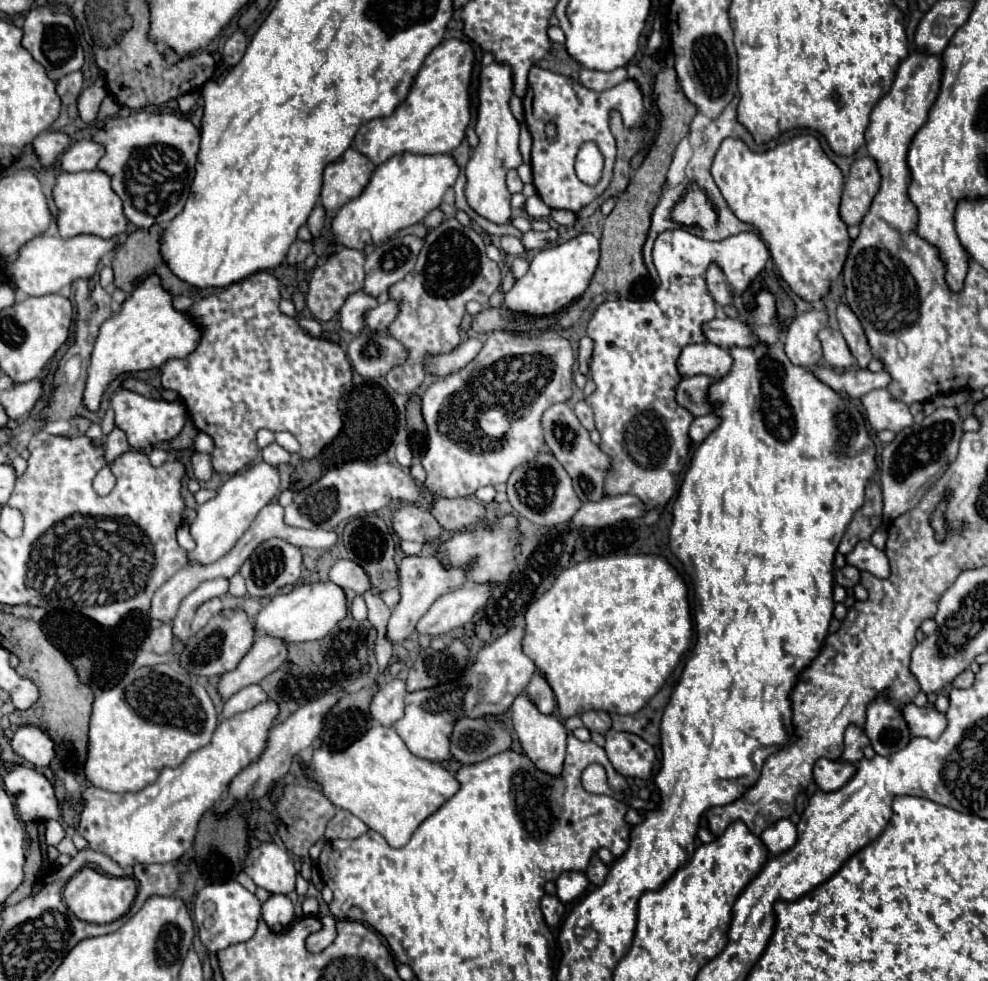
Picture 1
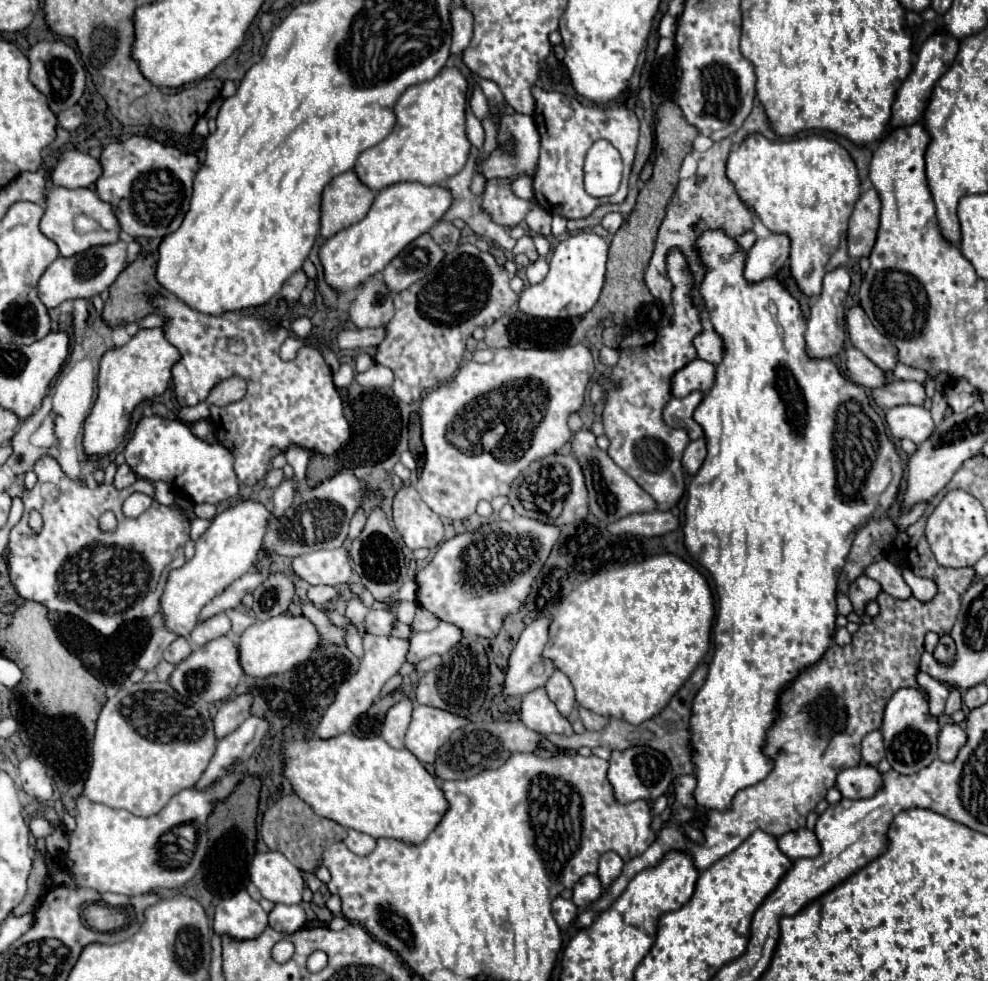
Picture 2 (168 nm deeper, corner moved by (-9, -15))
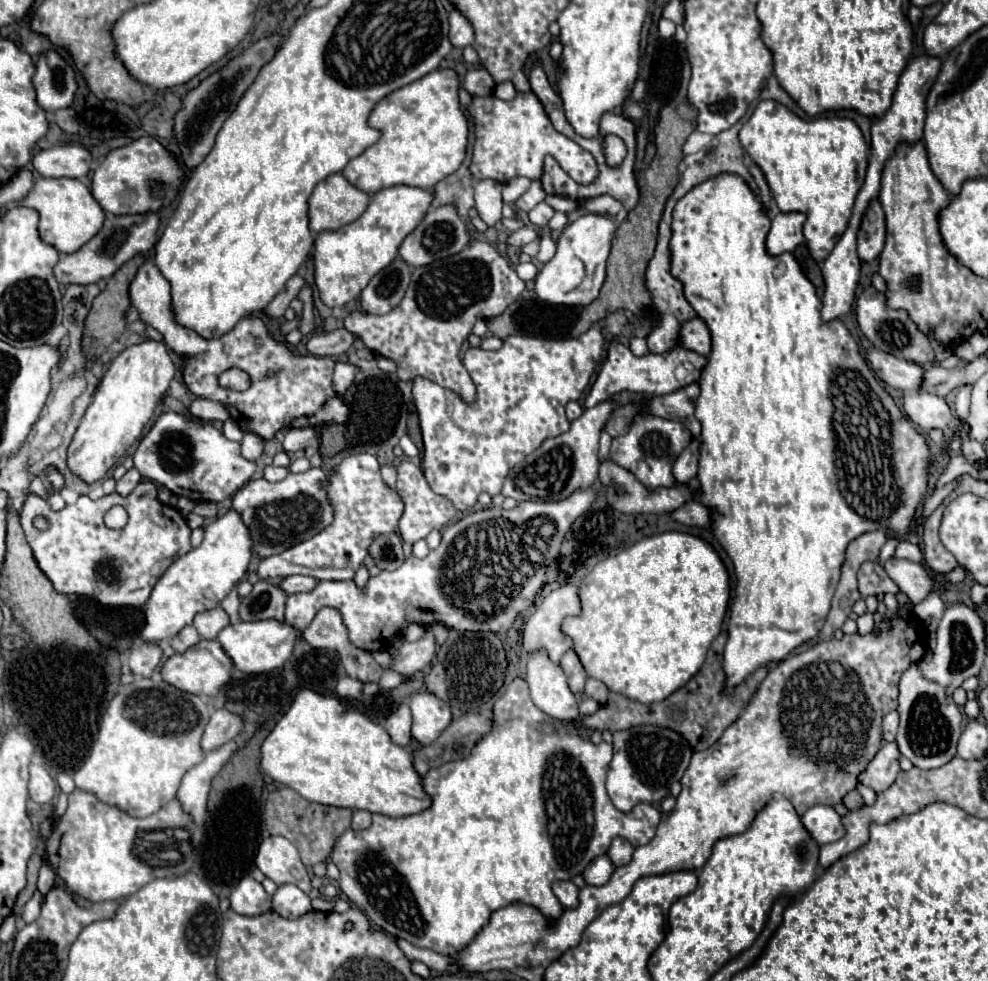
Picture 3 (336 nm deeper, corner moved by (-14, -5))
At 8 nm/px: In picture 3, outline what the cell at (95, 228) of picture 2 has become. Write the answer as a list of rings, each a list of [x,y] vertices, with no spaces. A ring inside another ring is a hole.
[[[38,178],[28,198],[18,204],[36,208],[40,212],[40,236],[58,252],[76,252],[88,242],[104,224],[104,210],[94,200],[90,188],[74,178]]]

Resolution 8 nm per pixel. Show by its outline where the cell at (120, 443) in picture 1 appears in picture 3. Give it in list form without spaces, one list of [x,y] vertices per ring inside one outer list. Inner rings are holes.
[[[130,468],[120,480],[118,480],[118,484],[116,484],[116,492],[118,494],[122,494],[122,496],[128,496],[132,490],[134,490],[134,486],[140,482],[140,472],[136,470],[136,468]]]

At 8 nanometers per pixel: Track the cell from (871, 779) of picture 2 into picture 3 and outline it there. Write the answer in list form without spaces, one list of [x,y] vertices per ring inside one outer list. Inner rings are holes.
[[[894,742],[884,744],[876,752],[876,756],[868,762],[868,766],[860,772],[858,782],[872,788],[874,792],[884,792],[896,780],[896,774],[900,772],[898,758],[900,758],[898,746]]]

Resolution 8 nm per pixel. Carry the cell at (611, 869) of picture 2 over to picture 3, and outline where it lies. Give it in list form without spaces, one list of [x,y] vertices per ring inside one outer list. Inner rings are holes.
[[[614,838],[612,844],[610,844],[610,850],[608,850],[608,858],[612,860],[612,864],[616,868],[620,868],[620,866],[626,866],[630,862],[632,852],[634,852],[634,848],[632,848],[632,844],[628,840]]]

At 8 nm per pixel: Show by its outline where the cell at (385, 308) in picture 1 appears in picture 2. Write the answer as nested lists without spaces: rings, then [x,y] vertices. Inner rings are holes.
[[[385,328],[371,330],[343,330],[337,334],[337,346],[341,350],[357,350],[377,346],[385,338]]]

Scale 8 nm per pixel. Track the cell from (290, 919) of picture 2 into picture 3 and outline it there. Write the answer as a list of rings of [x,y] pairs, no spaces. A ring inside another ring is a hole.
[[[284,884],[272,896],[272,910],[282,918],[300,918],[312,910],[308,894],[304,894],[298,886]]]

